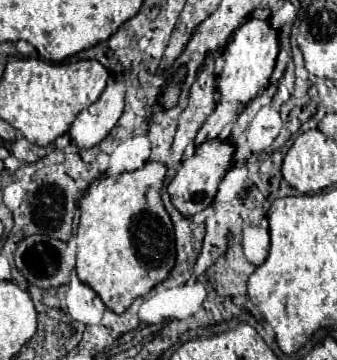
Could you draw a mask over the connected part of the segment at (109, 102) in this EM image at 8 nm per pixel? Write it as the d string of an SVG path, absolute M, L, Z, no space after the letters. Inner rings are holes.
M114 78L112 82L108 82L102 96L76 116L70 128L70 138L76 142L76 146L92 148L110 134L110 130L122 116L124 92L126 88L122 80Z

